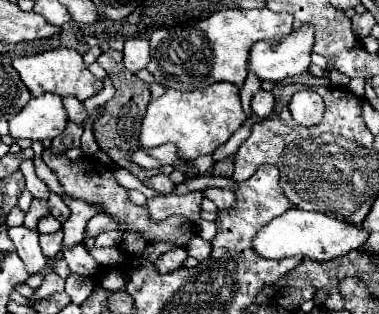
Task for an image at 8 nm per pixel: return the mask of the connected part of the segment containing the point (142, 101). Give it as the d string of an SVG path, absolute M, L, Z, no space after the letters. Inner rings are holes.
M108 51L108 53L102 53L98 59L98 65L108 73L108 77L112 79L114 87L116 87L116 95L112 101L106 103L106 113L104 117L100 117L96 123L94 123L94 133L98 131L104 131L106 133L106 141L108 145L116 145L116 149L110 149L110 155L112 159L120 165L120 167L126 167L132 175L136 175L140 181L148 179L148 177L154 177L158 171L156 169L142 169L138 165L134 165L131 162L130 152L140 148L140 123L144 119L144 111L150 103L150 91L148 91L148 83L140 81L134 73L130 73L124 65L122 65L122 53L120 51ZM114 151L118 151L118 155L114 155Z

